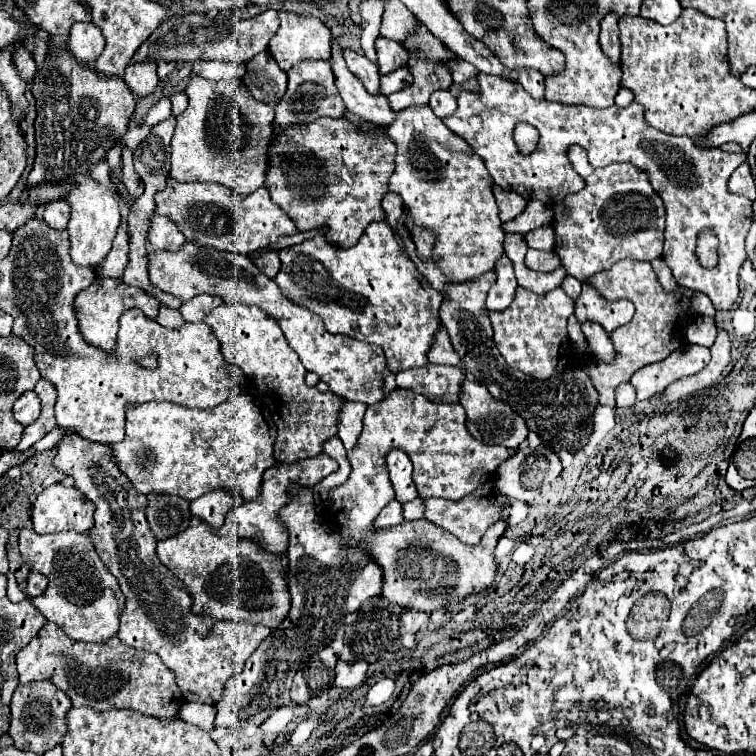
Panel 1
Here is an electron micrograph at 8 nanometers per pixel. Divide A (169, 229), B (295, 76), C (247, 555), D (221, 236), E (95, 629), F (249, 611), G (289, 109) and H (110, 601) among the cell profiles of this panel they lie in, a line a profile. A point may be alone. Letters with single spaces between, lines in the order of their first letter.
A
B G
C F
D
E H

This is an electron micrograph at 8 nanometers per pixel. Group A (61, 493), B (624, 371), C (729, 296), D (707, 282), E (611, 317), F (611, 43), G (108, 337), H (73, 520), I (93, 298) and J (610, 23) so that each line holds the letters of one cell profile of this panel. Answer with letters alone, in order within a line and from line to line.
A H
B
C D
E
F J
G I

